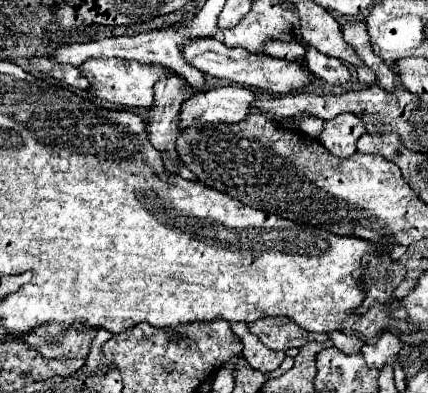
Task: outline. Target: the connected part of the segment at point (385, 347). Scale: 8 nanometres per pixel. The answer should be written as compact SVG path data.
M383 333L377 343L373 345L363 345L361 355L365 357L367 367L371 369L381 369L385 363L393 361L397 357L397 351L401 349L401 341L393 333Z

